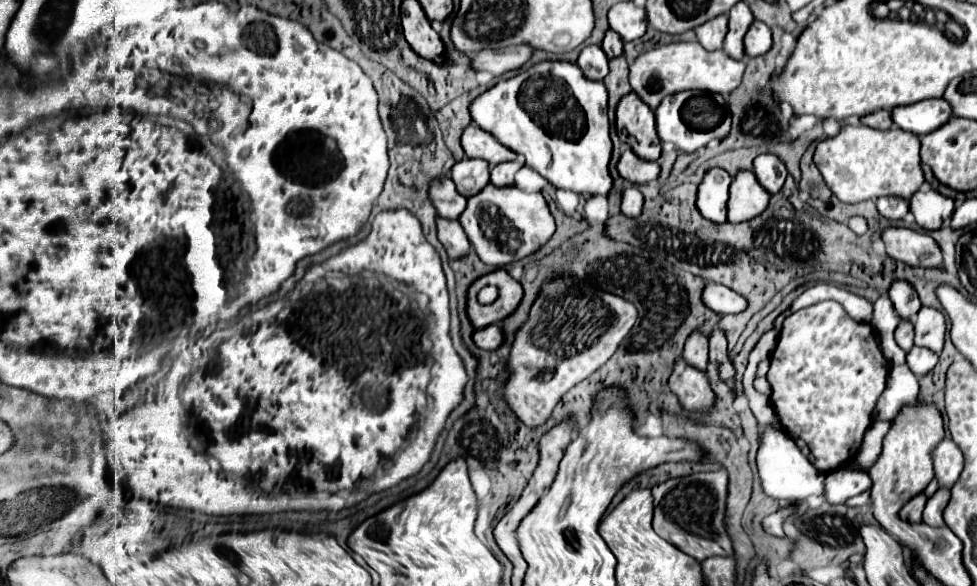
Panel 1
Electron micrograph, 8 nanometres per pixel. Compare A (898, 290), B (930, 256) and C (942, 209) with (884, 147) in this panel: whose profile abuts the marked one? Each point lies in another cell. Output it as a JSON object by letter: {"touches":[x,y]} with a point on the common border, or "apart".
{"A":"apart","B":"apart","C":{"touches":[915,193]}}

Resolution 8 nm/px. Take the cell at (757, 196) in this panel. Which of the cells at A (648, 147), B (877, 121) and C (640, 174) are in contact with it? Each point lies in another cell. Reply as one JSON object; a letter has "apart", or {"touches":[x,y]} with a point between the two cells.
{"A":"apart","B":"apart","C":"apart"}

